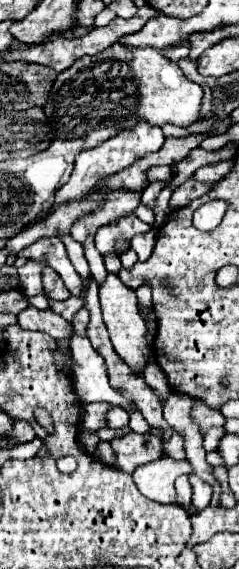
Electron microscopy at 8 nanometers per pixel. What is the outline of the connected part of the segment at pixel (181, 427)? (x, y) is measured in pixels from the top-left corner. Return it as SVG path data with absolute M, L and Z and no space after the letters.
M172 393L164 403L164 419L168 421L168 425L176 433L180 433L184 437L186 459L190 461L194 475L198 475L200 479L204 479L206 483L212 485L214 493L212 493L210 507L218 507L222 489L220 489L220 483L216 481L216 477L212 473L212 467L206 461L206 451L202 449L202 435L200 435L196 423L190 421L190 409L192 409L192 399L190 397Z

